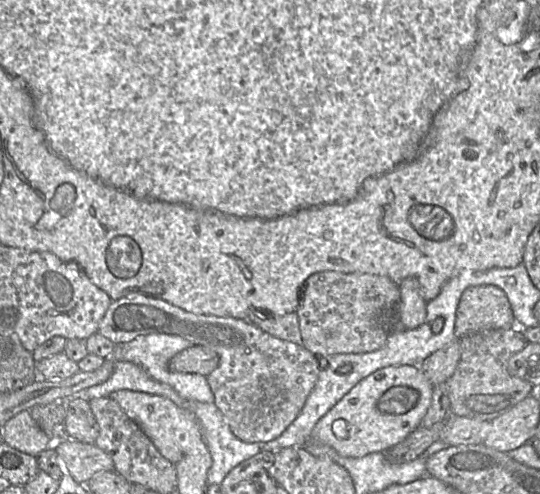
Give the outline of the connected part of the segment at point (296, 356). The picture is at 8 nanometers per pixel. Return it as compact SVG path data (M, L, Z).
M149 296L112 300L99 323L97 333L108 338L115 345L153 333L176 335L189 341L193 346L204 346L214 351L219 357L219 364L207 376L209 387L214 395L214 404L222 412L232 433L245 443L261 444L278 438L301 412L320 373L317 356L303 345L278 339L245 320L195 315L167 301Z

